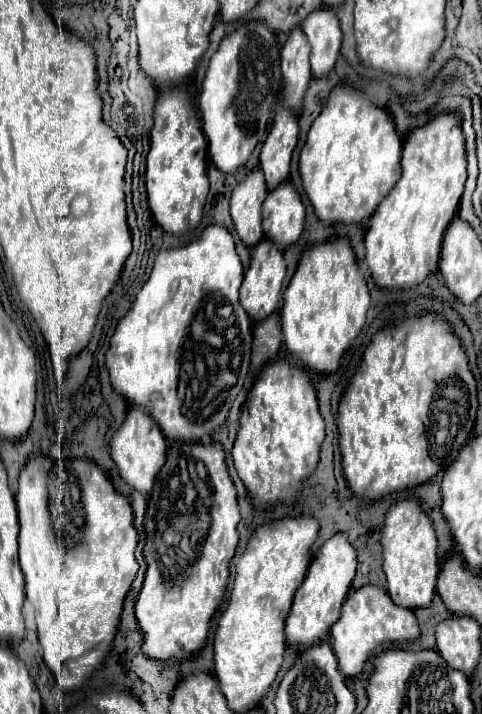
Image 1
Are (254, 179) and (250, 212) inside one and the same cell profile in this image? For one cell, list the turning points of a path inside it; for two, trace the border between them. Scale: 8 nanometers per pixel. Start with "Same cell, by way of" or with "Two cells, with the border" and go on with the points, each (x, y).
Same cell, by way of (252, 195)

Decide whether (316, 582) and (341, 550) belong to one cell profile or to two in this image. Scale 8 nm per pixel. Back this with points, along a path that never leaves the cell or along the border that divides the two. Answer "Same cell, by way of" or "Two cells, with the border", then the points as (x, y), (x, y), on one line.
Same cell, by way of (334, 566)

